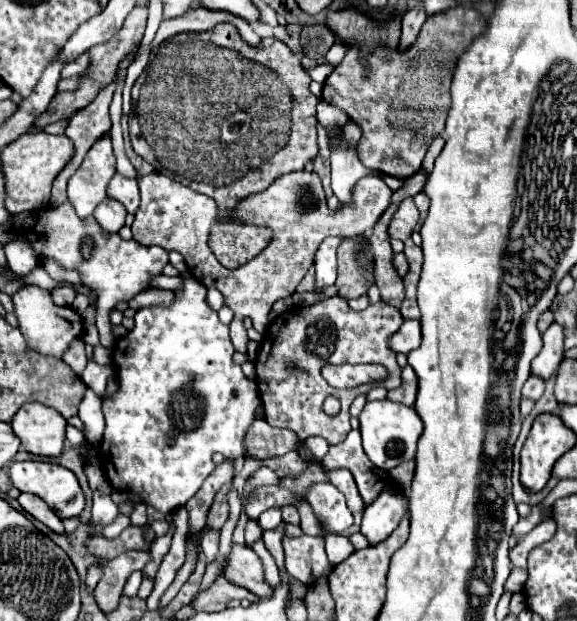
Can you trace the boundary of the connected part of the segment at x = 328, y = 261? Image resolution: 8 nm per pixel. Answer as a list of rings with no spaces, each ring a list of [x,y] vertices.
[[[332,236],[332,238],[326,238],[324,240],[326,244],[332,244],[330,248],[318,248],[316,252],[316,262],[314,262],[314,268],[316,268],[316,288],[324,288],[324,286],[332,286],[336,282],[336,248],[338,244],[342,242],[340,236]]]

